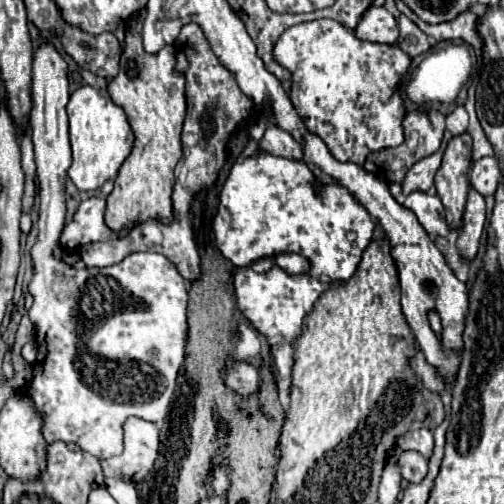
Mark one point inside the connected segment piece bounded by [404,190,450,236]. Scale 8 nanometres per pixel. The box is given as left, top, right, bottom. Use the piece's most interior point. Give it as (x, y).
(428, 209)

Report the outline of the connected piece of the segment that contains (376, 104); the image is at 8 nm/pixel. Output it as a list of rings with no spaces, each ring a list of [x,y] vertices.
[[[322,18],[288,28],[274,48],[274,58],[292,72],[290,100],[306,130],[320,136],[338,162],[354,162],[364,166],[368,154],[382,148],[400,146],[404,142],[402,118],[406,116],[406,108],[400,96],[400,82],[406,76],[412,58],[400,50],[400,46],[364,42],[340,22]]]

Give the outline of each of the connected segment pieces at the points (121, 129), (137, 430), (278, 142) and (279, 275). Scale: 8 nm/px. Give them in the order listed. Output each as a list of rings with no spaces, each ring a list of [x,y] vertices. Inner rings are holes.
[[[80,86],[74,90],[66,110],[70,116],[72,142],[72,166],[68,170],[68,176],[82,192],[100,190],[106,180],[116,178],[122,162],[132,152],[134,132],[126,120],[124,110],[92,86]]]
[[[128,418],[124,424],[124,452],[102,460],[102,470],[106,476],[136,484],[154,468],[158,446],[158,426],[154,422]]]
[[[276,124],[268,126],[264,132],[264,138],[260,140],[260,146],[276,156],[288,158],[288,160],[302,160],[304,156],[304,148],[302,144],[286,130],[278,128]]]
[[[272,266],[266,274],[256,274],[252,268],[240,268],[234,278],[234,288],[240,312],[260,334],[266,338],[282,336],[286,342],[294,344],[298,334],[302,334],[304,318],[310,314],[314,302],[328,290],[328,284],[310,274],[290,276],[278,266]]]

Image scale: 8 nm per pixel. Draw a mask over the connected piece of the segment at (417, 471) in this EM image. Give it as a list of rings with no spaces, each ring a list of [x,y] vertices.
[[[402,452],[400,466],[402,476],[408,482],[422,482],[422,478],[426,478],[426,458],[418,452]]]

